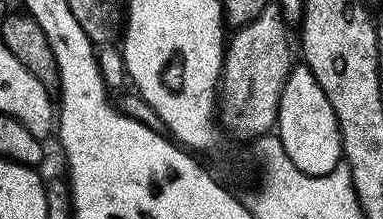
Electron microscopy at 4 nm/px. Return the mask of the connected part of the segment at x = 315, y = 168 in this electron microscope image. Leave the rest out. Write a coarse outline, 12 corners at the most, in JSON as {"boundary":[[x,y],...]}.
{"boundary":[[306,65],[283,83],[277,134],[302,173],[342,160],[333,105]]}

